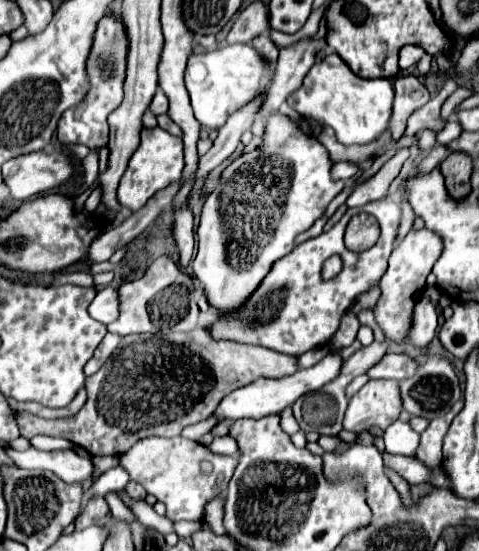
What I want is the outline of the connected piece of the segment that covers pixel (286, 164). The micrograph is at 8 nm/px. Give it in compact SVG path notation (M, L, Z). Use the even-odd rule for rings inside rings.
M275 112L269 116L265 128L265 142L261 144L261 148L239 156L223 170L219 186L207 196L203 204L201 224L197 230L199 252L193 260L195 276L203 284L209 304L219 314L239 312L247 304L251 294L259 288L263 278L271 272L273 264L295 248L295 236L309 230L313 222L325 214L329 202L345 186L345 182L341 180L331 180L329 170L331 160L325 146L321 146L311 134L303 132L283 112Z

